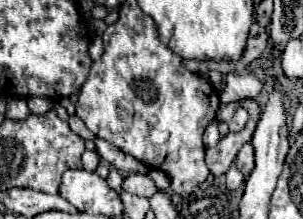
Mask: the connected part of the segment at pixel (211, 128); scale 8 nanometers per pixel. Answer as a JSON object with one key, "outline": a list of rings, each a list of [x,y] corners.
{"outline":[[[213,120],[213,122],[207,126],[205,134],[203,134],[203,142],[205,142],[207,148],[211,148],[211,146],[215,146],[215,144],[219,142],[219,138],[221,138],[221,134],[219,134],[219,122]]]}

